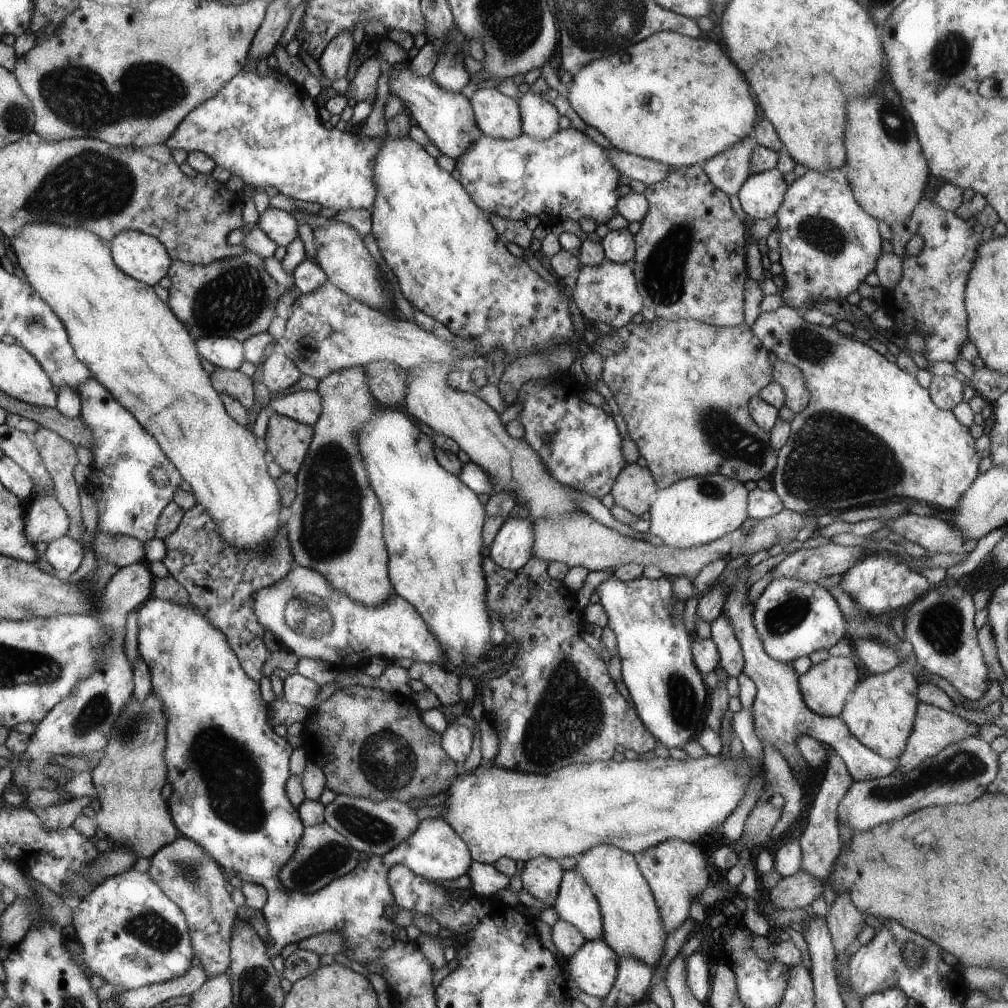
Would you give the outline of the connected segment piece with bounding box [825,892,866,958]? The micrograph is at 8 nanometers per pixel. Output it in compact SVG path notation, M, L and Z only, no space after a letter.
M836 892L825 918L835 943L837 958L844 950L854 950L858 945L858 932L866 923L864 915L852 904L850 894Z

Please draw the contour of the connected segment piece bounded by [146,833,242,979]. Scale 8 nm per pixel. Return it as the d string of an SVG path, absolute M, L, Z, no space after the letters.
M181 833L174 842L163 846L149 861L146 874L187 917L188 926L191 927L192 952L199 965L206 970L206 976L211 979L218 974L228 974L231 969L232 934L242 922L238 922L236 918L235 900L230 898L228 890L224 888L225 872L222 872L219 863L200 842Z

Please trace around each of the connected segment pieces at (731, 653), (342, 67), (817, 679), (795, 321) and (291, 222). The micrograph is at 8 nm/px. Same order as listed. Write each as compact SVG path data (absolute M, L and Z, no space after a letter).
M720 612L720 616L711 623L711 634L711 639L716 643L722 655L720 662L724 666L724 672L728 674L728 677L736 678L743 672L745 660L736 632L724 612Z
M350 32L338 34L326 46L326 50L322 52L322 56L317 60L320 70L323 71L322 74L332 82L346 77L350 60L352 60L354 52L357 52L356 45L353 34L350 34Z
M828 657L799 676L799 687L803 691L804 702L807 706L815 711L816 714L825 717L839 717L846 708L848 694L852 688L856 688L860 678L858 666L850 657Z
M782 305L771 312L761 312L757 320L751 326L755 335L763 343L764 348L772 354L773 358L796 366L802 376L804 376L804 384L808 392L810 392L810 402L806 406L806 410L802 410L800 414L795 414L794 419L790 423L791 430L788 435L786 444L782 446L777 454L778 465L770 476L770 481L774 492L780 496L783 508L800 514L815 514L816 517L831 514L833 517L845 511L864 508L867 506L877 506L885 504L889 501L904 500L910 503L922 503L928 505L937 511L953 511L956 510L956 504L960 500L960 496L972 486L976 476L980 474L980 456L976 452L976 439L972 437L970 428L963 426L958 422L954 414L950 410L940 410L934 402L932 402L928 390L924 390L914 376L906 374L904 370L900 370L898 365L888 362L884 356L880 356L876 350L862 342L858 342L854 337L840 333L834 327L824 327L806 322L802 318L801 312L794 308Z
M268 207L262 214L259 214L257 226L274 240L277 246L288 246L292 240L300 236L297 220L282 209Z

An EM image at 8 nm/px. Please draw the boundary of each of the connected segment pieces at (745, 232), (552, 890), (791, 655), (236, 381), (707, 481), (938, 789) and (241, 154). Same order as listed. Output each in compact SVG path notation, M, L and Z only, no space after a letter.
M705 162L680 168L670 168L668 176L656 184L647 185L643 195L648 200L648 214L634 236L636 258L632 263L644 306L652 308L664 320L694 319L714 327L740 326L744 322L744 282L746 282L746 244L748 240L766 238L778 224L776 216L756 220L740 220L724 192L718 190L704 170Z
M539 856L525 862L520 872L523 889L545 906L552 907L564 876L564 869L556 859Z
M777 578L766 586L764 592L753 604L752 624L760 635L766 654L791 664L803 656L810 656L816 650L829 650L844 638L847 622L839 603L827 589L817 582L802 582L798 578Z
M215 368L210 373L212 386L220 393L228 393L246 410L254 408L254 388L252 378L246 376L242 370Z
M704 475L682 479L665 489L656 491L650 512L650 529L663 544L684 550L704 546L726 534L738 530L747 522L746 496L748 490L736 478L724 475Z
M978 737L962 739L957 743L946 746L944 750L934 756L920 762L914 770L908 774L896 774L869 781L854 781L846 791L846 796L838 805L838 820L840 824L846 824L855 832L866 832L874 829L884 822L892 822L902 818L904 814L910 814L912 810L924 808L924 806L942 806L942 804L968 804L976 800L980 794L986 792L986 786L996 778L998 774L998 753L990 744Z
M263 66L256 71L242 69L214 98L210 98L204 102L203 105L197 106L192 112L189 112L180 122L176 128L175 134L172 134L168 141L164 142L166 146L172 147L172 150L180 148L180 150L186 150L186 152L204 152L204 154L210 155L210 158L214 158L214 162L226 170L230 170L232 175L238 176L242 182L248 184L248 186L256 186L256 188L264 189L266 186L272 186L276 188L280 194L290 196L290 198L296 198L296 200L304 200L304 202L314 202L320 204L325 212L337 213L340 210L372 210L372 206L375 205L376 198L376 178L374 175L374 162L376 162L376 154L378 154L378 148L382 146L382 138L364 136L360 133L356 133L350 130L341 131L336 127L332 128L332 132L326 132L326 126L322 124L320 116L318 116L318 108L314 104L311 96L306 94L307 90L304 90L303 84L296 84L292 80L288 80L284 74L280 72L272 72L265 69Z

